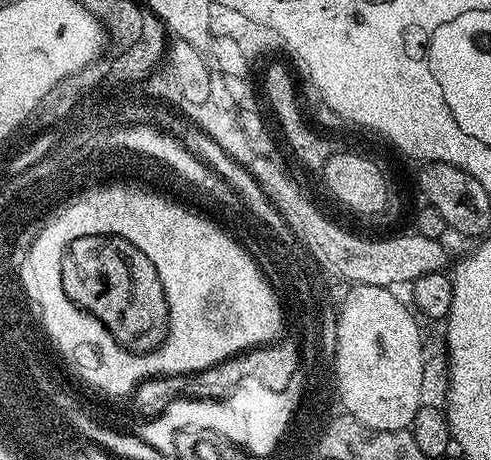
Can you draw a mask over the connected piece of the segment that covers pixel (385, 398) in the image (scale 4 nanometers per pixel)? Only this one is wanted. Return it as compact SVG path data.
M355 284L345 293L341 311L338 366L342 392L345 393L346 404L349 404L353 412L366 423L378 428L396 428L406 424L406 421L413 423L424 403L422 379L426 376L426 360L422 357L422 332L414 321L415 313L408 307L405 299L402 301L397 296L398 294L397 291L380 286Z

